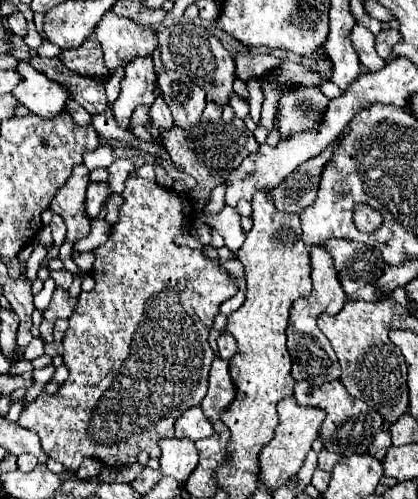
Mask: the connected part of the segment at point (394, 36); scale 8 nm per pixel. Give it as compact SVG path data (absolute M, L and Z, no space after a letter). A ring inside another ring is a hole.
M381 30L375 38L375 48L377 54L385 62L389 62L393 58L393 46L401 42L401 32L399 30Z

